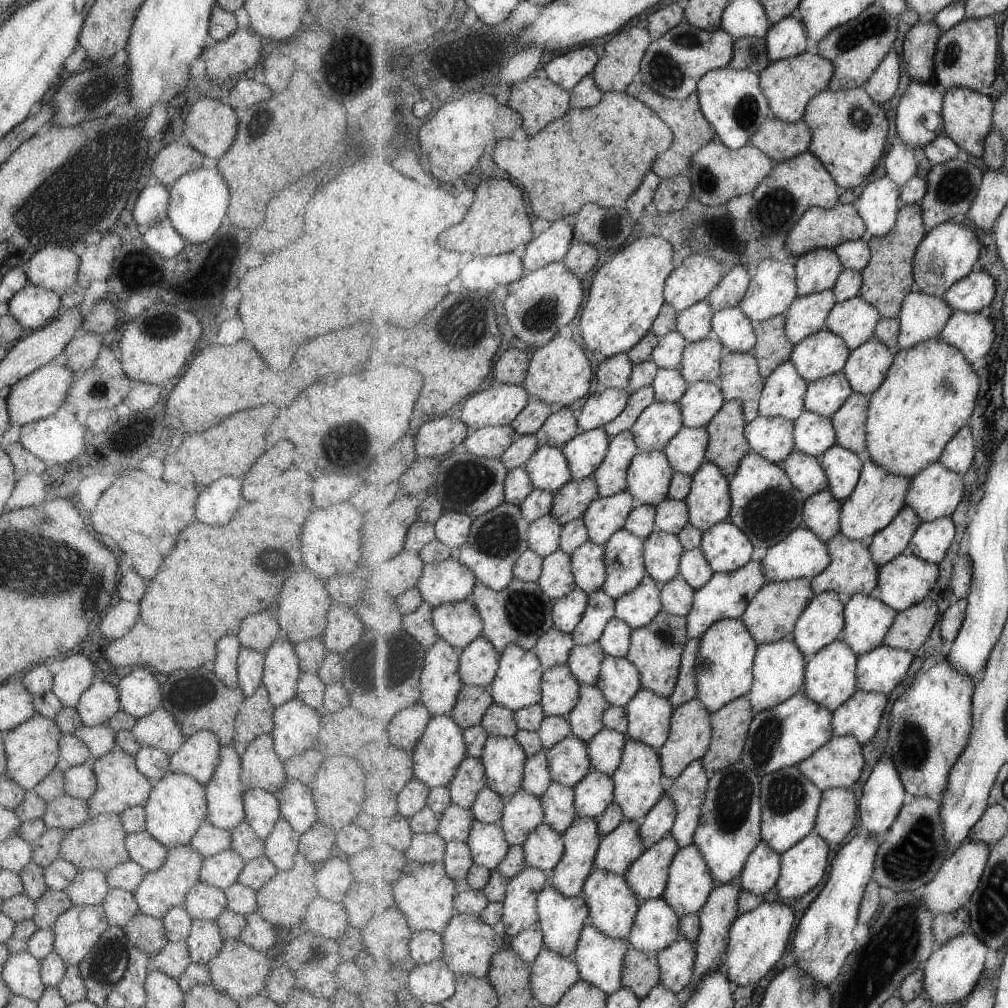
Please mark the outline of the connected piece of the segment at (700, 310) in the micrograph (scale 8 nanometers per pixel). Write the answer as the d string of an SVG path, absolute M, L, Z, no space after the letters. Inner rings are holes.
M708 300L698 302L678 313L678 331L689 343L712 337L712 318L715 310Z

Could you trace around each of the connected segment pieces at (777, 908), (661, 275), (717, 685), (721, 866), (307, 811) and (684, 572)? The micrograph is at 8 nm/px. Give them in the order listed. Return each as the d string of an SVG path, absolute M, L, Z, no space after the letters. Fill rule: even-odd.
M765 901L759 908L740 915L731 927L729 946L724 957L725 972L730 981L744 987L765 978L785 956L795 922L797 918L793 908L782 901Z
M640 236L630 245L619 251L609 262L606 262L595 273L590 284L590 293L585 310L580 316L579 327L587 350L599 359L608 359L621 353L628 353L635 348L647 333L651 332L653 323L660 317L664 308L666 282L676 269L673 264L673 244L665 238Z
M725 619L716 622L702 636L702 647L697 664L698 696L710 713L716 713L736 698L751 692L754 685L754 662L758 642L742 619Z
M741 760L708 778L708 794L702 806L702 819L694 838L697 850L704 854L717 885L738 880L753 850L761 844L763 817L761 814L760 774L749 770Z
M286 780L275 796L279 802L280 818L298 835L305 833L316 822L313 798L307 785Z
M699 547L683 553L680 574L695 590L703 588L715 574L704 550Z

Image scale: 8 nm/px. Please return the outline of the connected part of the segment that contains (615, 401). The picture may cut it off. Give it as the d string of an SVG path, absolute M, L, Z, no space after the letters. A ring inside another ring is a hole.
M609 387L591 395L578 413L581 431L598 429L613 422L627 408L630 391Z

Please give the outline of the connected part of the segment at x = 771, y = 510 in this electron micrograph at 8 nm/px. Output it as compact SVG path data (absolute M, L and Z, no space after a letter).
M755 450L741 461L737 475L730 479L730 490L732 513L728 520L744 530L753 543L752 560L761 561L770 548L803 526L804 506L808 496L793 484L782 465L771 462Z

